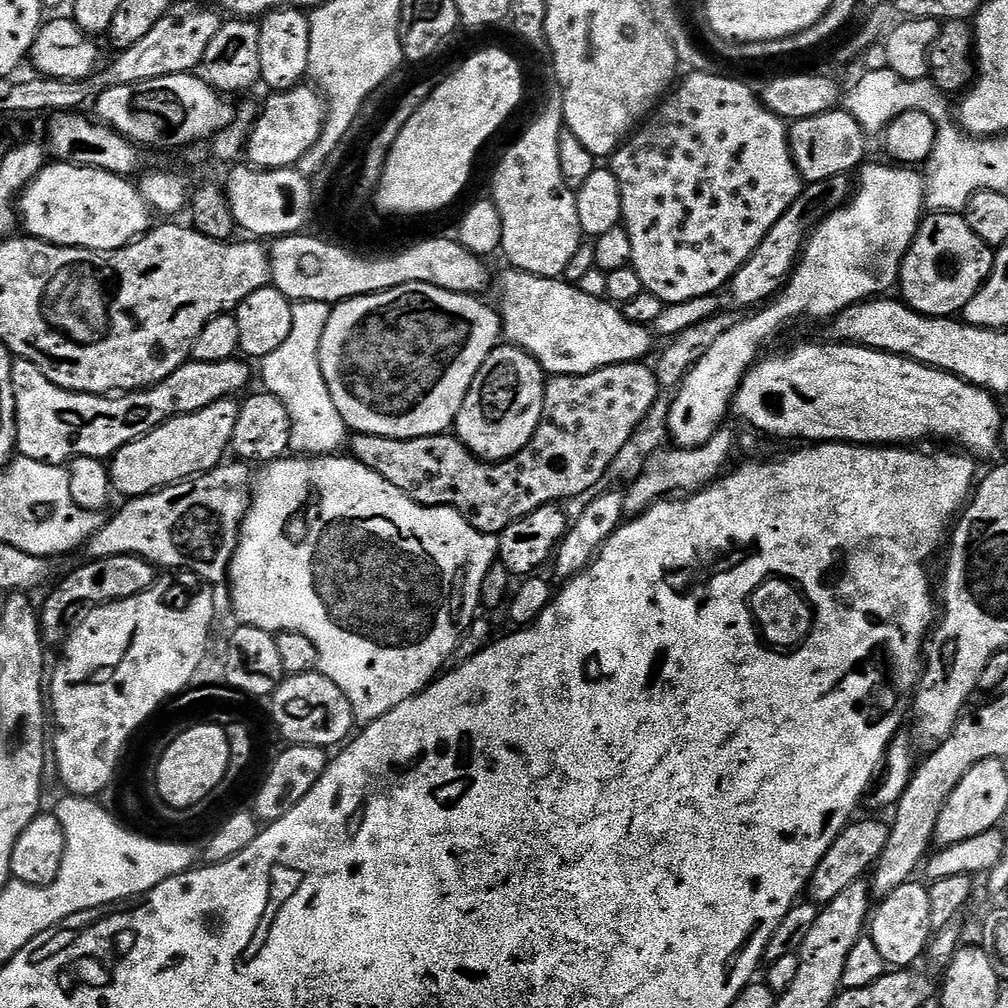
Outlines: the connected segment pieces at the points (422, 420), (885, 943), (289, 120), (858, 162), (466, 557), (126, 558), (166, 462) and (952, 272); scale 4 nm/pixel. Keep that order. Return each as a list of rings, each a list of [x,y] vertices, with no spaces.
[[[407,284],[398,286],[394,290],[375,292],[369,296],[359,296],[353,300],[344,300],[333,307],[330,322],[326,322],[326,334],[322,334],[320,347],[320,365],[322,374],[326,378],[326,386],[330,390],[330,398],[334,406],[338,406],[338,414],[348,423],[353,433],[365,432],[378,434],[395,440],[413,440],[423,436],[438,436],[447,433],[455,425],[456,416],[462,410],[462,402],[486,358],[494,351],[502,340],[502,325],[500,313],[495,307],[483,304],[483,299],[475,295],[467,296],[461,292],[442,290],[438,286],[429,284]]]
[[[909,882],[898,886],[894,894],[875,905],[870,916],[870,935],[874,946],[882,953],[885,965],[896,970],[908,970],[916,959],[925,955],[934,929],[930,922],[930,894],[923,883]]]
[[[312,86],[291,88],[285,92],[272,92],[269,100],[262,104],[262,111],[249,135],[246,145],[246,160],[253,168],[290,168],[299,165],[301,158],[318,142],[324,132],[326,101]]]
[[[847,110],[802,118],[788,129],[788,145],[796,168],[800,172],[801,181],[808,184],[855,173],[865,163],[868,144],[869,137],[865,136],[862,126],[858,126],[858,122]]]
[[[333,454],[330,456],[313,456],[305,458],[293,455],[292,460],[281,458],[265,464],[259,469],[252,485],[252,505],[244,515],[240,527],[240,545],[228,567],[227,587],[232,587],[232,608],[236,611],[240,624],[249,624],[258,630],[266,630],[273,634],[277,632],[297,632],[314,642],[318,649],[319,671],[324,673],[342,694],[346,694],[352,703],[357,721],[361,725],[372,724],[382,714],[394,710],[410,697],[423,692],[433,680],[441,675],[442,669],[448,663],[448,655],[458,646],[464,630],[477,619],[476,608],[481,607],[480,591],[482,578],[486,578],[486,570],[497,563],[500,551],[500,541],[495,535],[479,532],[460,512],[453,508],[428,508],[424,504],[414,502],[402,490],[390,486],[386,478],[382,478],[374,470],[359,464],[348,454]]]
[[[116,554],[101,560],[89,559],[87,563],[74,569],[60,585],[57,583],[51,589],[53,592],[45,598],[44,608],[42,604],[39,609],[40,633],[44,635],[45,645],[63,645],[81,614],[115,600],[142,594],[146,589],[153,588],[158,579],[156,565],[130,554]]]
[[[236,398],[219,400],[208,408],[203,408],[197,412],[191,412],[185,416],[176,416],[168,420],[162,426],[150,430],[142,438],[122,446],[108,464],[108,473],[112,479],[112,487],[117,493],[121,492],[121,497],[131,498],[133,496],[145,496],[151,492],[157,492],[159,488],[168,488],[172,484],[177,484],[183,480],[191,480],[193,476],[201,476],[211,468],[217,468],[225,459],[224,455],[229,455],[232,446],[232,435],[234,425],[238,423],[241,401]]]
[[[955,212],[925,215],[900,267],[898,292],[903,303],[924,316],[955,317],[978,294],[992,272],[993,249]]]

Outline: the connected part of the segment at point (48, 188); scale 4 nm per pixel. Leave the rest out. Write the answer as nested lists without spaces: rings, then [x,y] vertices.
[[[52,162],[43,168],[36,181],[20,197],[18,207],[22,228],[27,235],[35,236],[37,240],[45,240],[48,244],[61,244],[67,248],[89,248],[99,252],[125,248],[133,240],[139,240],[149,231],[153,223],[151,220],[154,219],[139,187],[131,179],[115,176],[101,168],[71,162]]]

